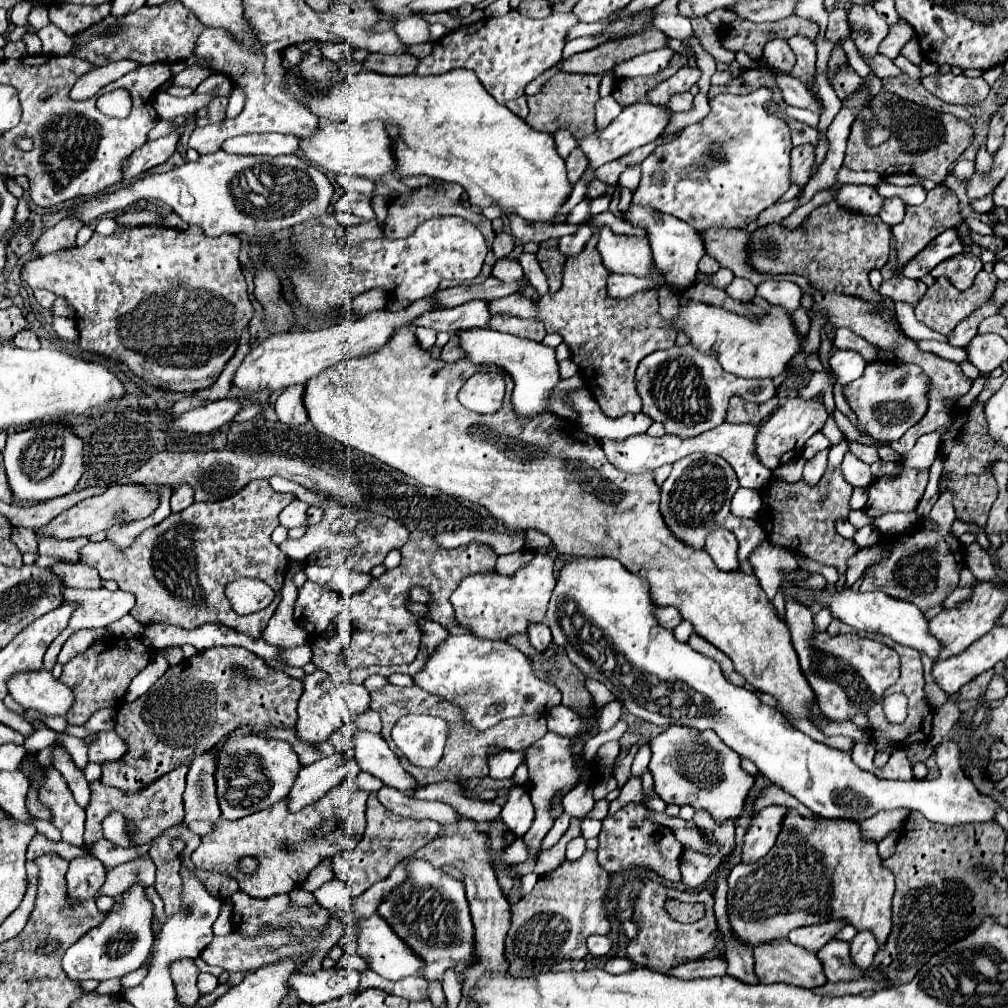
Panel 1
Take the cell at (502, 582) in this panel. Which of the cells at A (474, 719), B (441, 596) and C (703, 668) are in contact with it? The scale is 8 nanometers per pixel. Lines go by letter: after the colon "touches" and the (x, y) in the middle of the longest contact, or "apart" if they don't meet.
A: touches (485, 639)
B: touches (458, 585)
C: touches (549, 600)

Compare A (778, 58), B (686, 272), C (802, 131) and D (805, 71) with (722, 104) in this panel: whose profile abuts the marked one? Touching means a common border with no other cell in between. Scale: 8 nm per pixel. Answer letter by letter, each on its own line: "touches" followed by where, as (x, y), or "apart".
A: apart
B: touches (667, 214)
C: touches (789, 131)
D: apart

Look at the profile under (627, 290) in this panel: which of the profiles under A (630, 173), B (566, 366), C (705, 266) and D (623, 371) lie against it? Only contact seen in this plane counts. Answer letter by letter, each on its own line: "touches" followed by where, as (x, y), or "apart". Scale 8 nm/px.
A: apart
B: apart
C: apart
D: touches (624, 297)

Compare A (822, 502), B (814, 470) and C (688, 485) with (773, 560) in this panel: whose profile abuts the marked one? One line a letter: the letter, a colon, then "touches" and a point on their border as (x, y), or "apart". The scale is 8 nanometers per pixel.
A: touches (779, 545)
B: apart
C: touches (755, 547)

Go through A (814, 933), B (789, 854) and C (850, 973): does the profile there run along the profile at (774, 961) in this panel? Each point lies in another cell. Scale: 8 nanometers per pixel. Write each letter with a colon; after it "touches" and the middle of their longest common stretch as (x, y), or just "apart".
A: touches (800, 946)
B: touches (769, 940)
C: touches (821, 966)

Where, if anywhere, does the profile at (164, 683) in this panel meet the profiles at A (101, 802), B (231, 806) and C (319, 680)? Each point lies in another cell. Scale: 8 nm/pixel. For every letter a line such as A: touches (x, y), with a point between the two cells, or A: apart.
A: touches (144, 787)
B: touches (228, 735)
C: touches (297, 702)

